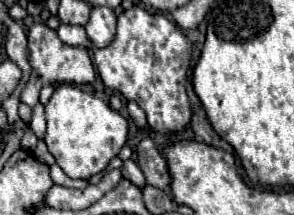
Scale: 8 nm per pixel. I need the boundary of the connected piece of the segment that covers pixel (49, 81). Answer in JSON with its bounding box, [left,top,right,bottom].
[20,23,96,107]

